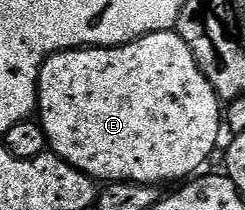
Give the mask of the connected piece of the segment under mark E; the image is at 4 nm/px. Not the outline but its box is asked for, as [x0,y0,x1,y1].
[37,30,221,186]

